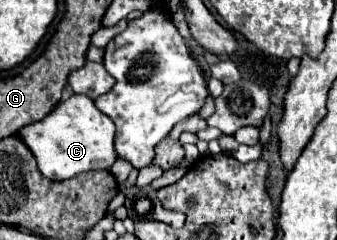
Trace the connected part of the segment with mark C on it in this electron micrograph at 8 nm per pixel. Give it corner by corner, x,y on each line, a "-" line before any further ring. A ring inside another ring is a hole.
81,94
61,100
43,120
23,126
17,134
35,154
41,174
51,180
69,180
83,172
109,170
117,160
115,124
95,108
91,98

